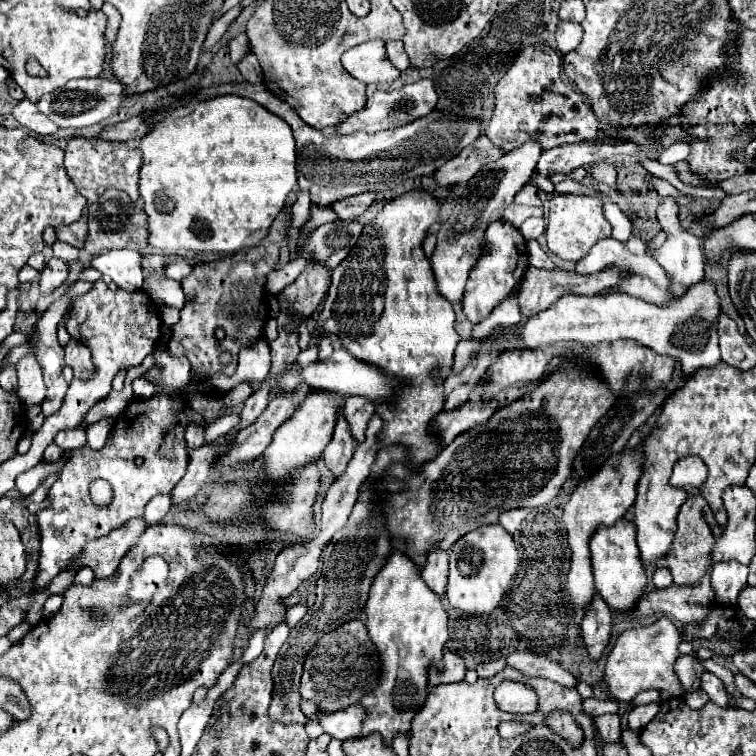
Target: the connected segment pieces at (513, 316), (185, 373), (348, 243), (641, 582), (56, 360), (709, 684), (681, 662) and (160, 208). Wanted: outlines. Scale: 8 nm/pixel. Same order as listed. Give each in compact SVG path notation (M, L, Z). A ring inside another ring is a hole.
M515 286L513 290L511 290L511 294L505 298L505 300L501 300L495 308L493 308L493 312L483 320L483 322L479 322L475 328L473 328L473 334L471 334L471 338L483 338L483 336L487 336L489 334L489 330L493 330L495 326L509 326L509 324L517 324L521 320L521 316L519 316L519 286Z
M165 350L155 354L155 364L163 366L163 384L171 388L183 388L189 380L191 366L187 364L187 358L173 358Z
M353 220L323 224L311 232L311 238L307 238L307 254L311 254L311 258L319 258L327 268L335 268L347 258L359 234L361 226Z
M621 518L615 526L603 526L595 530L589 542L591 550L591 564L593 564L593 578L599 596L613 608L613 610L629 610L637 598L645 592L647 576L645 568L639 560L639 550L635 542L635 526Z
M57 296L57 300L41 314L41 318L37 320L37 324L35 324L35 328L33 328L33 334L31 334L31 340L27 342L27 344L21 344L21 346L17 346L17 348L13 348L11 352L9 352L9 362L17 362L19 358L23 358L23 356L29 356L29 354L33 354L35 356L35 360L41 364L41 368L43 368L43 376L45 376L45 384L47 384L47 396L45 396L45 400L41 402L41 408L43 408L43 416L51 416L51 414L55 414L59 408L61 408L61 402L63 402L63 398L65 398L65 392L67 392L67 382L63 380L63 374L61 374L61 370L63 370L63 366L65 366L65 360L63 360L63 348L59 346L59 342L57 342L57 324L59 324L59 320L63 318L63 314L65 314L65 310L71 306L71 302L65 298L65 296Z
M705 672L701 676L701 688L709 694L711 702L715 702L717 706L729 706L729 696L725 692L725 686L723 686L723 682L715 674Z
M679 656L675 662L675 674L685 692L693 692L697 686L695 684L695 664L697 664L695 656Z
M219 96L219 98L207 98L207 100L191 100L185 106L177 106L171 112L165 114L163 120L159 120L143 138L139 144L143 152L143 166L141 166L141 176L139 176L139 192L143 198L143 208L147 210L149 216L149 230L151 238L149 244L167 252L177 252L177 250L205 250L205 252L239 252L243 248L253 248L259 246L265 236L269 234L269 228L277 216L277 212L283 208L287 194L291 188L297 184L297 172L295 172L295 140L291 134L291 128L285 120L279 116L271 114L257 102L251 102L249 98L241 96Z

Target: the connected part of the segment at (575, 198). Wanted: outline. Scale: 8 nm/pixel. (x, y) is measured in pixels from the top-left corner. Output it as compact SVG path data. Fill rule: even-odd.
M557 194L549 200L549 224L547 224L547 246L553 254L563 260L581 260L589 250L603 238L611 236L611 226L603 218L603 200L597 197L574 194Z

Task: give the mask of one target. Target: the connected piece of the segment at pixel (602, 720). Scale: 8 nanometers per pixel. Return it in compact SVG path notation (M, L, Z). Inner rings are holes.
M617 714L595 716L595 730L603 742L617 742L621 736L621 718Z

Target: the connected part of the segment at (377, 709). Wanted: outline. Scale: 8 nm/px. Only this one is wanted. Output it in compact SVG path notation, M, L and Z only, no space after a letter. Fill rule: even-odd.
M393 550L371 584L365 614L369 638L381 654L383 676L379 686L361 700L369 714L363 722L361 736L381 732L385 744L391 744L395 732L407 734L411 730L411 720L425 702L427 668L431 662L441 660L443 646L449 638L447 612L441 598L423 582L419 566L401 550Z

